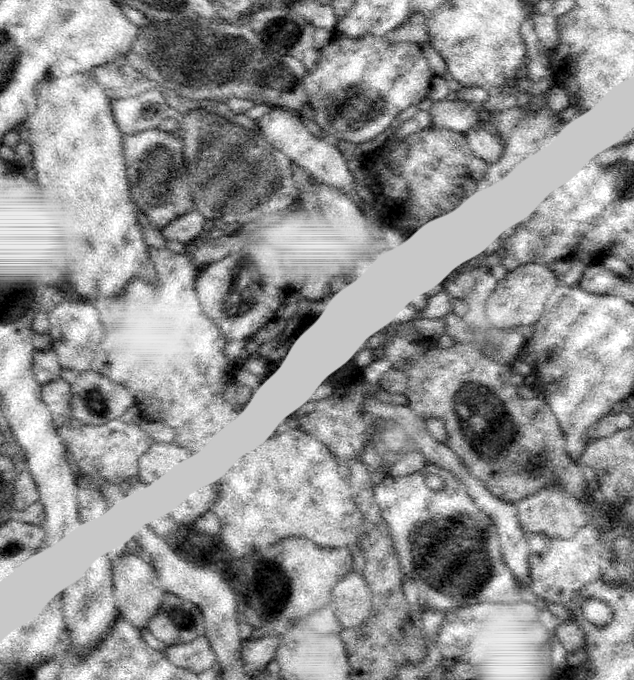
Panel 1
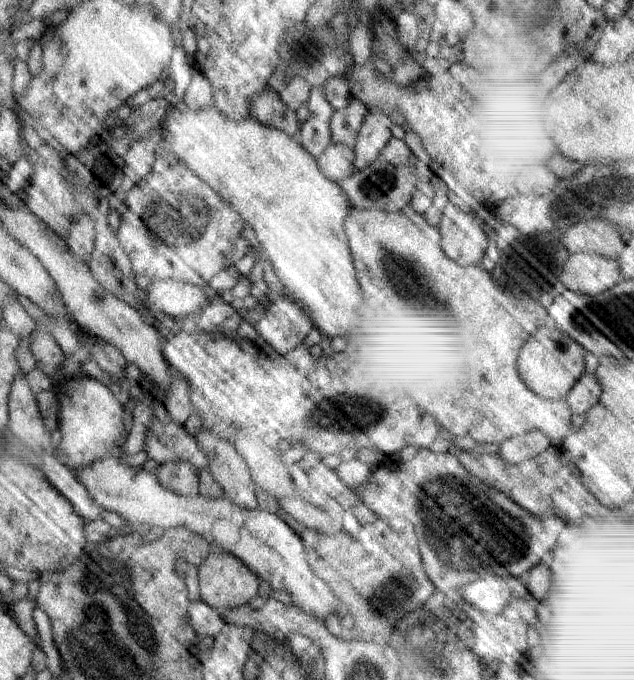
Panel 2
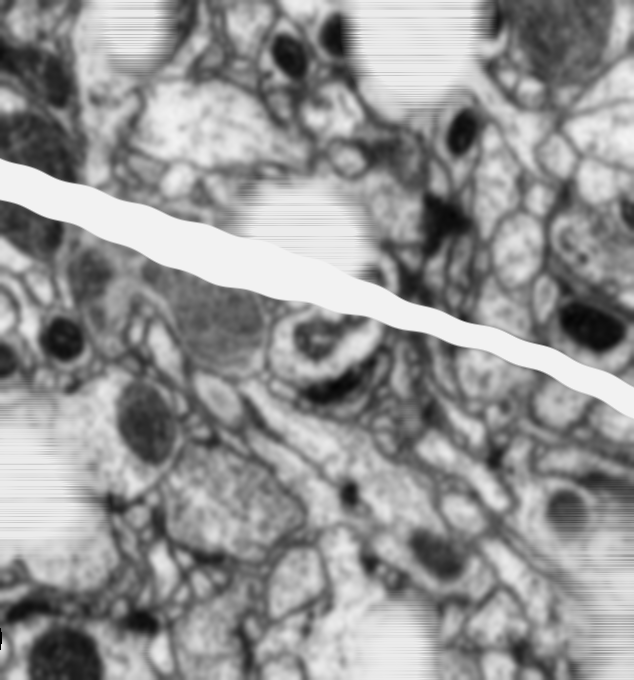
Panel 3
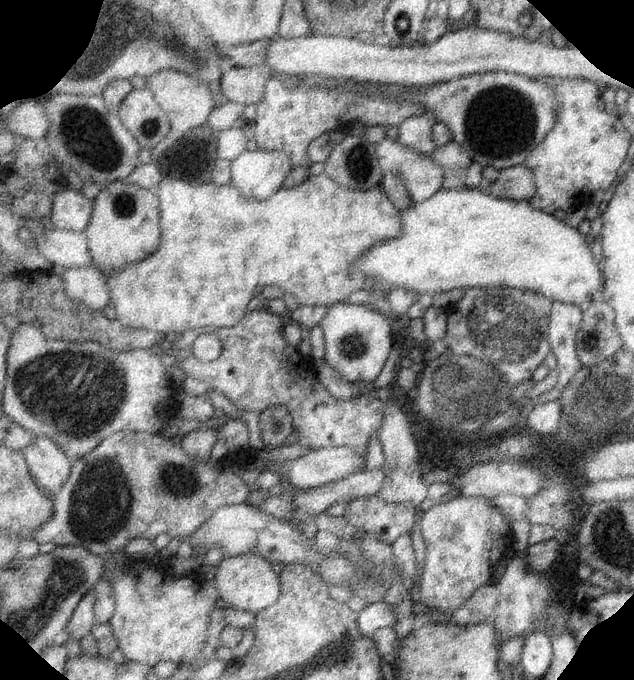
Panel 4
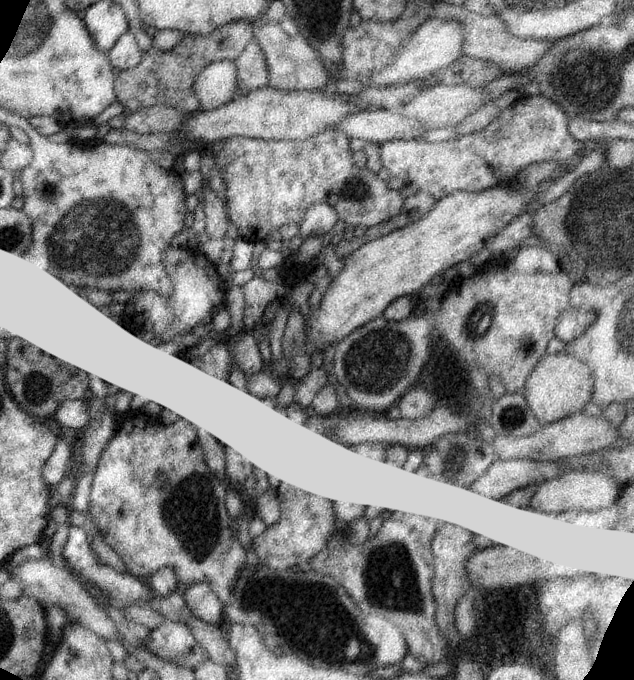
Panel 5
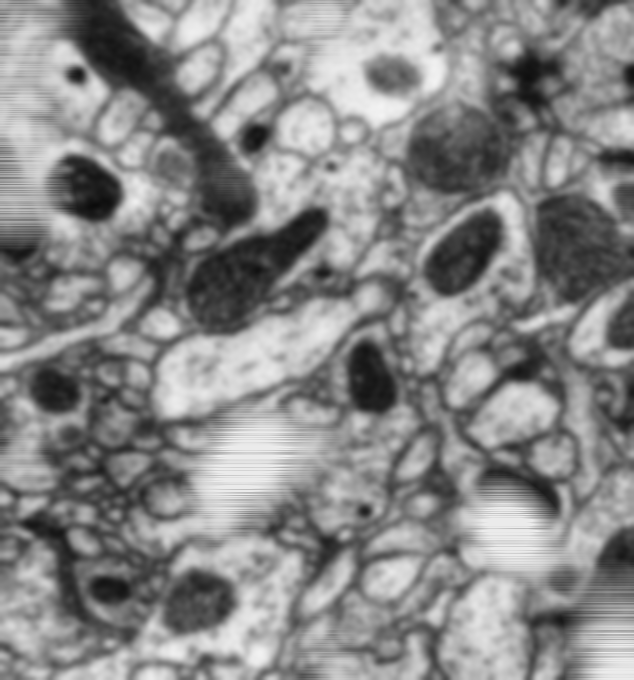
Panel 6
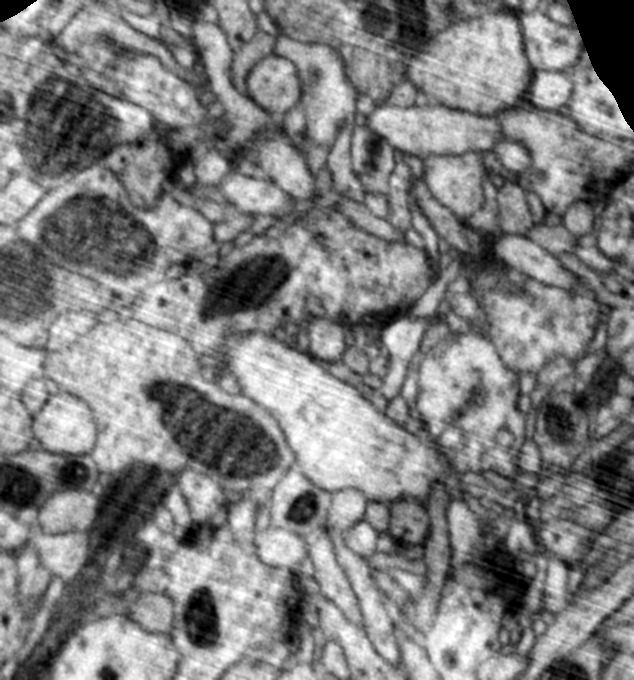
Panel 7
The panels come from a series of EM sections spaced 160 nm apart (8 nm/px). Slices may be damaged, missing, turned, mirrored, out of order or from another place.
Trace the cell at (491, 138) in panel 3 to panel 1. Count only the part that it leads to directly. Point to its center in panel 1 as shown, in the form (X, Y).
(113, 449)

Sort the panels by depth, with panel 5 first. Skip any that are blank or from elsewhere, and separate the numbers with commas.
5, 6, 7, 2, 4, 1, 3

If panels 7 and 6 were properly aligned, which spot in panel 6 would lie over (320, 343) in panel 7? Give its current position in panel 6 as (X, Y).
(287, 408)

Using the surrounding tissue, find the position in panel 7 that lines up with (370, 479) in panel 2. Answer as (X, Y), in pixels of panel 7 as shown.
(192, 240)

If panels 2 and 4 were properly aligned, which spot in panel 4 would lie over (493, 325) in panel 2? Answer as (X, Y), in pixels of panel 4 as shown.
(185, 221)

